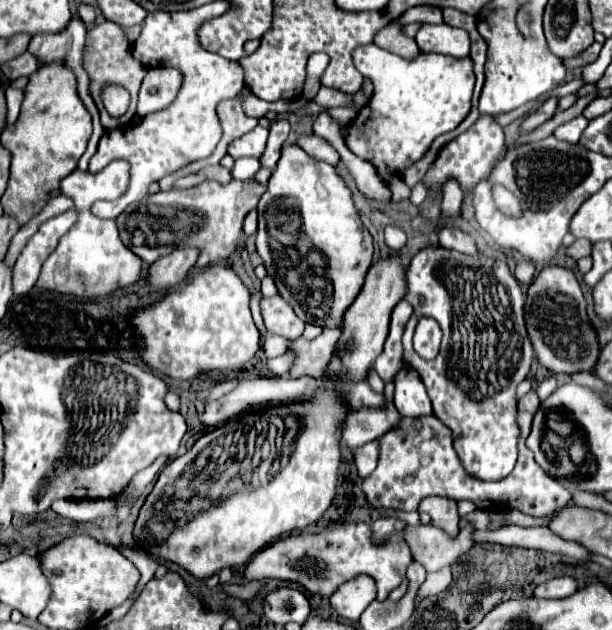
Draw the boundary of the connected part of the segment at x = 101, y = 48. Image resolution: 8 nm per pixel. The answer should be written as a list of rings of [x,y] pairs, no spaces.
[[[100,22],[92,30],[88,30],[88,46],[84,48],[84,68],[88,70],[88,74],[90,74],[90,78],[92,78],[94,84],[118,82],[118,84],[122,84],[122,86],[128,88],[128,92],[132,96],[132,102],[130,102],[130,108],[128,108],[128,112],[124,116],[128,120],[132,120],[132,116],[136,114],[138,90],[140,90],[142,78],[146,74],[146,68],[132,58],[130,44],[126,42],[124,30],[118,24],[114,24],[114,22]]]

